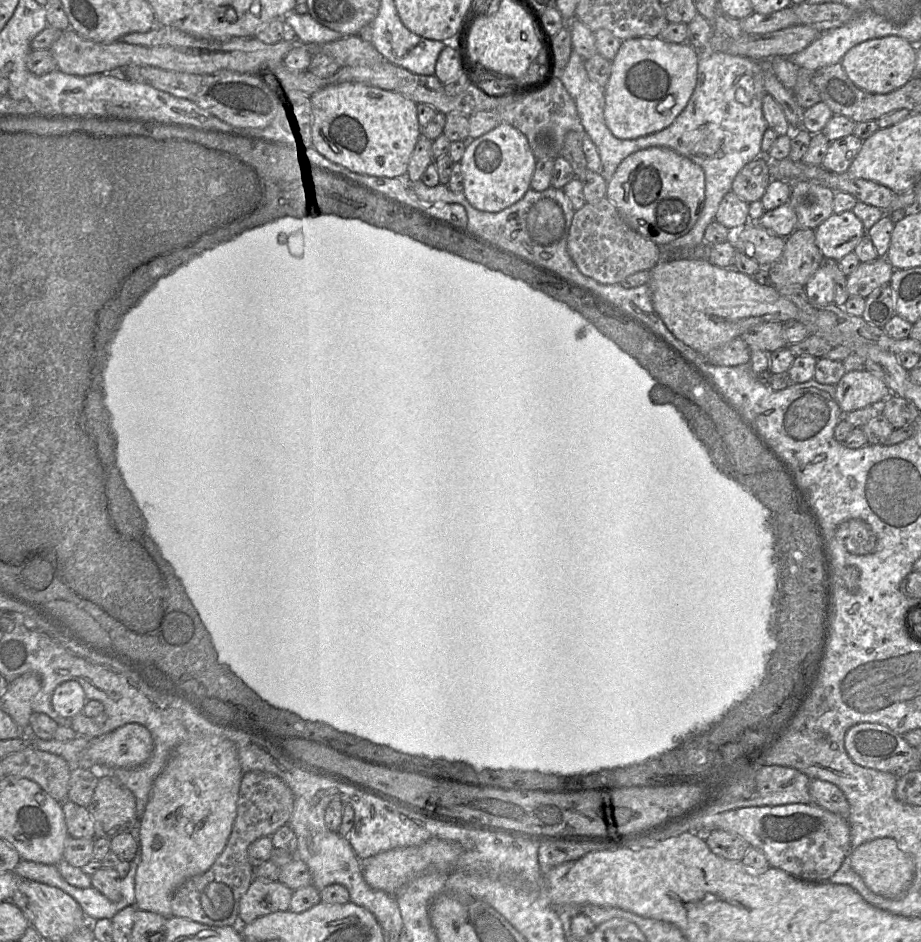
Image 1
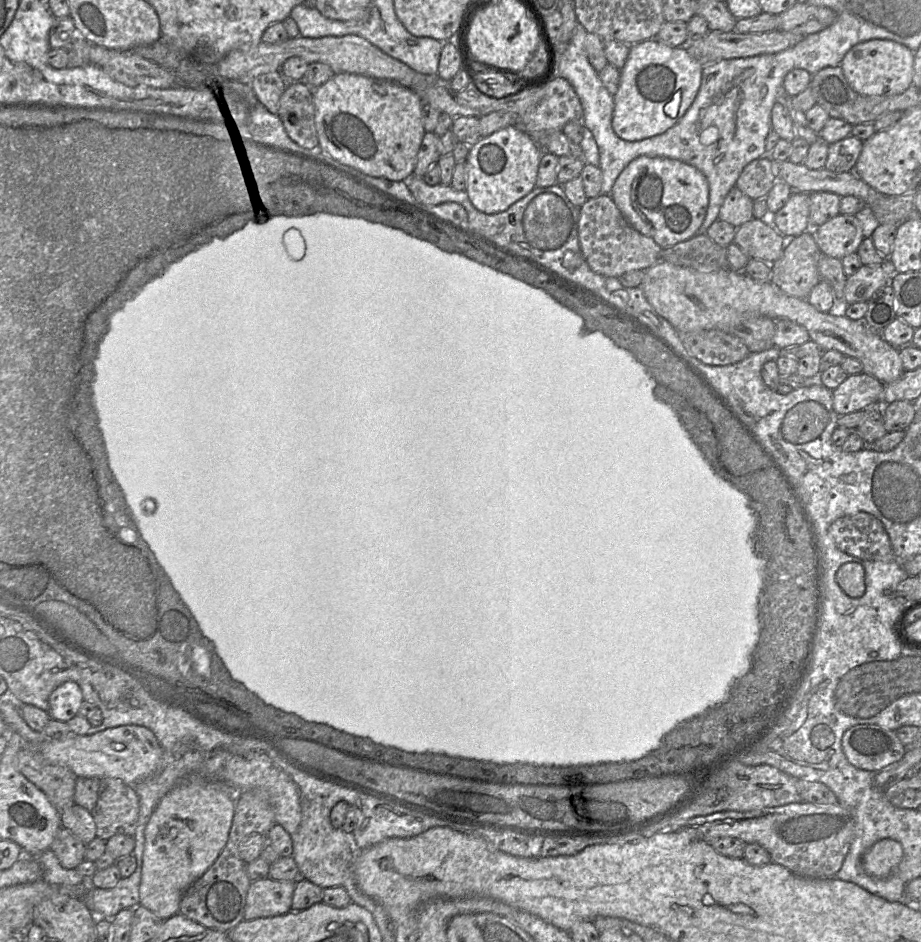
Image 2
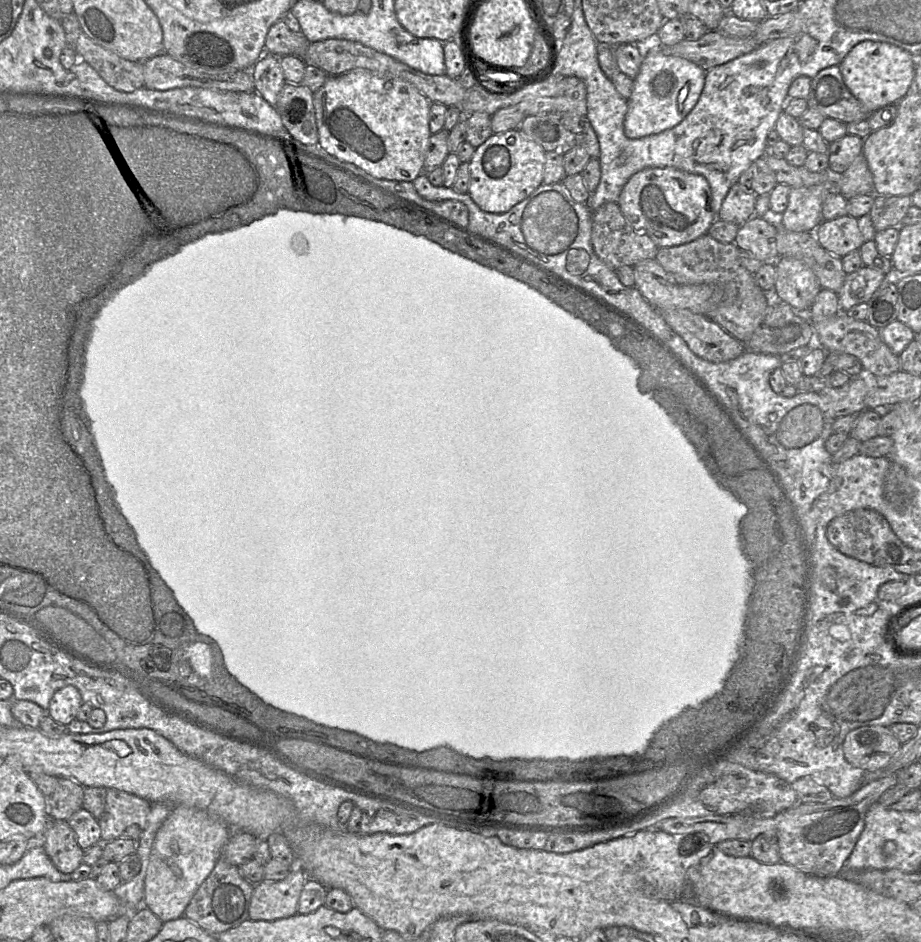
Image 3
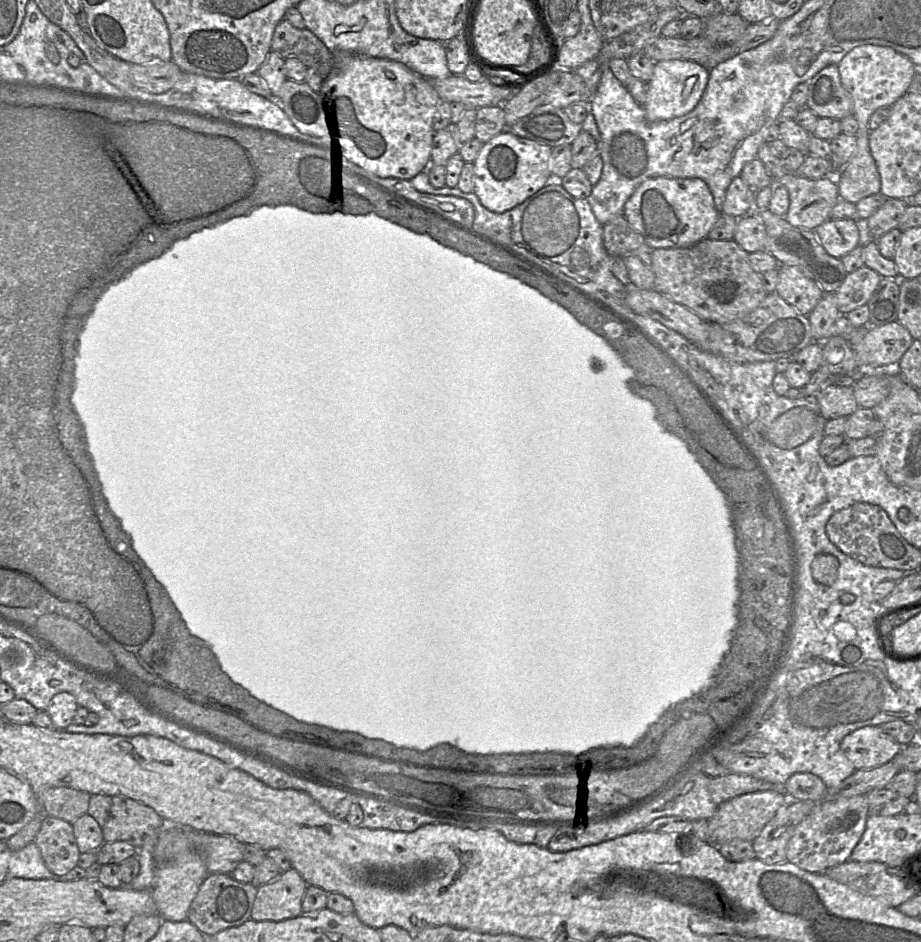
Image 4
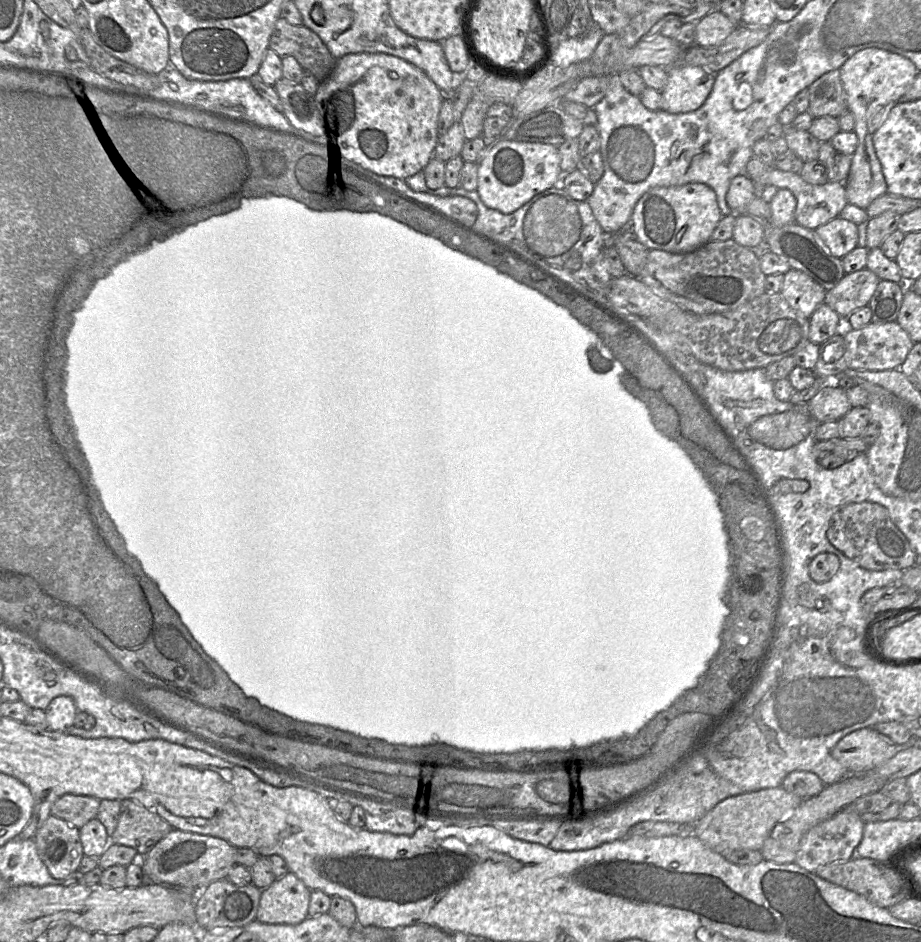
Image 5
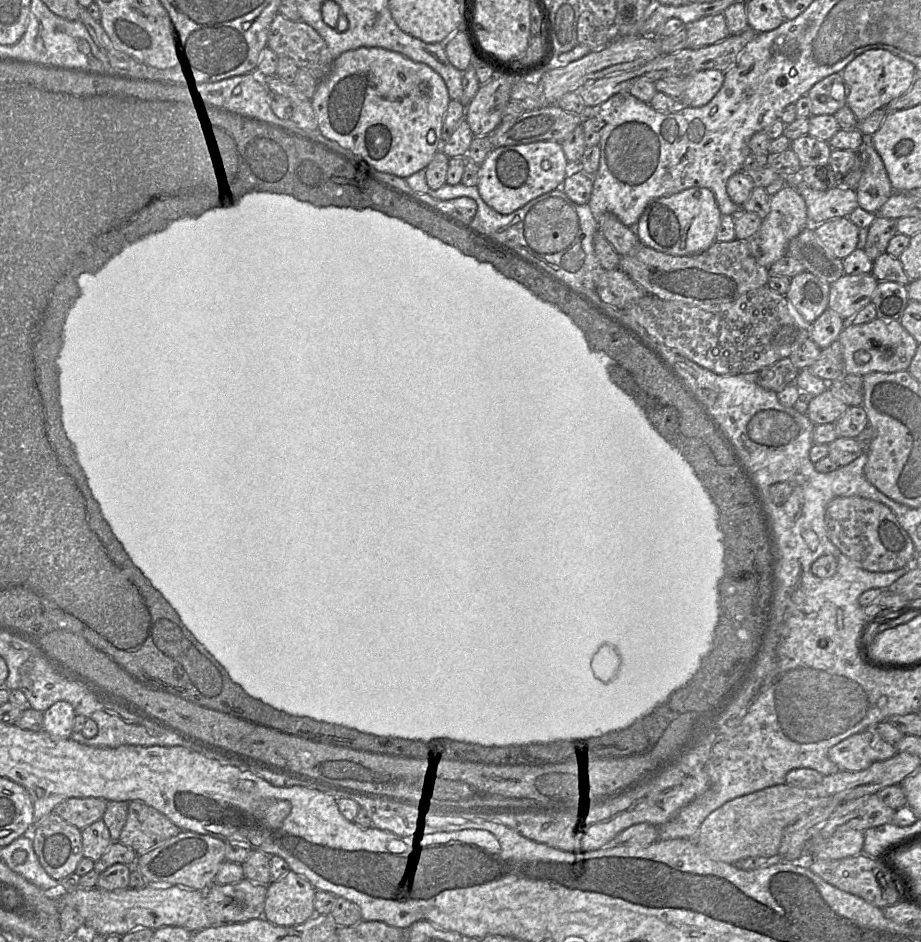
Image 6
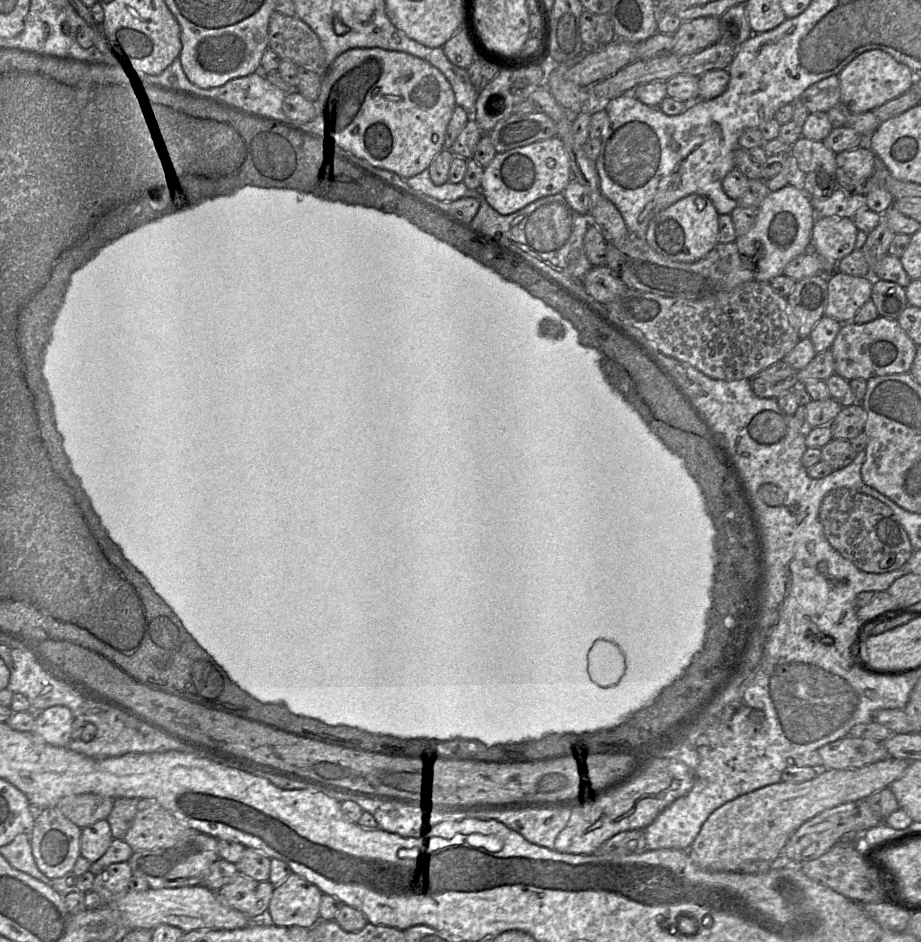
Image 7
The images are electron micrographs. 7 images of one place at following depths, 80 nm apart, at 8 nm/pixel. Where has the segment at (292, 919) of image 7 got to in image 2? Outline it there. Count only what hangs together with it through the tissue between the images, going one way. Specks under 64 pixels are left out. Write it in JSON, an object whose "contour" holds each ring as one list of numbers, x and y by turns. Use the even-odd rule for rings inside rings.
{"contour":[[270,877,251,881,246,895,244,920,282,915,291,911,296,881,277,881]]}

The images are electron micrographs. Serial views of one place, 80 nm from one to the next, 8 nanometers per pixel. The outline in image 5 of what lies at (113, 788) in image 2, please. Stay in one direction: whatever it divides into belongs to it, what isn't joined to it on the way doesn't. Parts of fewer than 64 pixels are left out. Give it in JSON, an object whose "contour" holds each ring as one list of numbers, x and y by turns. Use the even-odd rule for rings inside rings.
{"contour":[[124,799,111,843,134,848,140,855,149,852,173,827,157,813,134,800]]}

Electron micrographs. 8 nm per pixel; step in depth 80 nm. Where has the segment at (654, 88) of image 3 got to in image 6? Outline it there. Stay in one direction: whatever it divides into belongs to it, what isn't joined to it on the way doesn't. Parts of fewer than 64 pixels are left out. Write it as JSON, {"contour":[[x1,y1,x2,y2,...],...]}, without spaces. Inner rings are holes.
{"contour":[[702,70,685,77,685,90,680,96,682,106,701,107,706,105,721,89,724,72]]}

